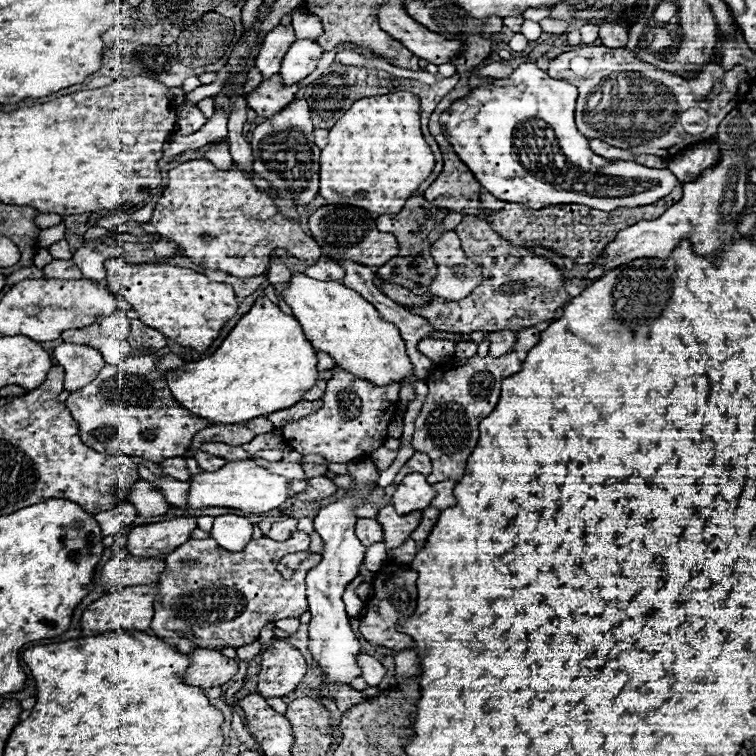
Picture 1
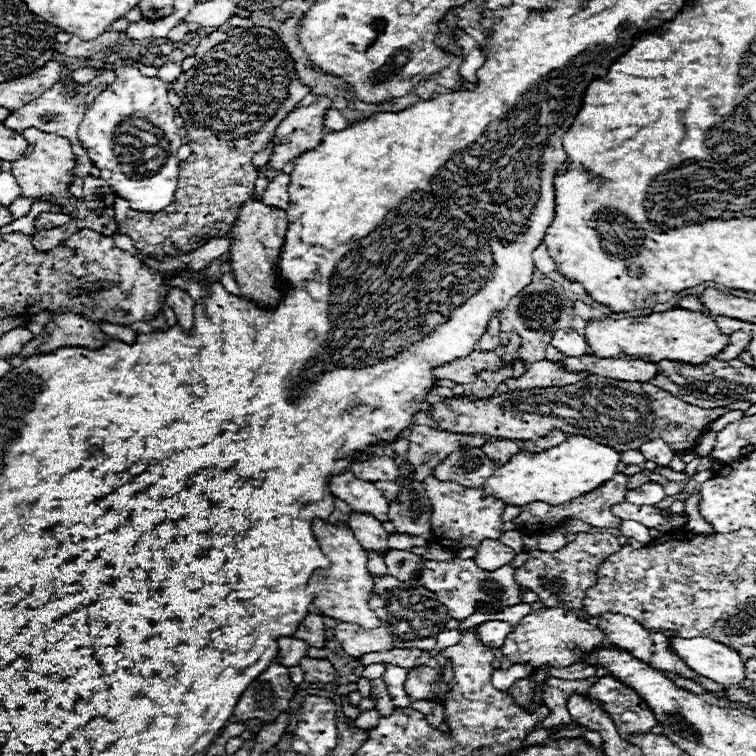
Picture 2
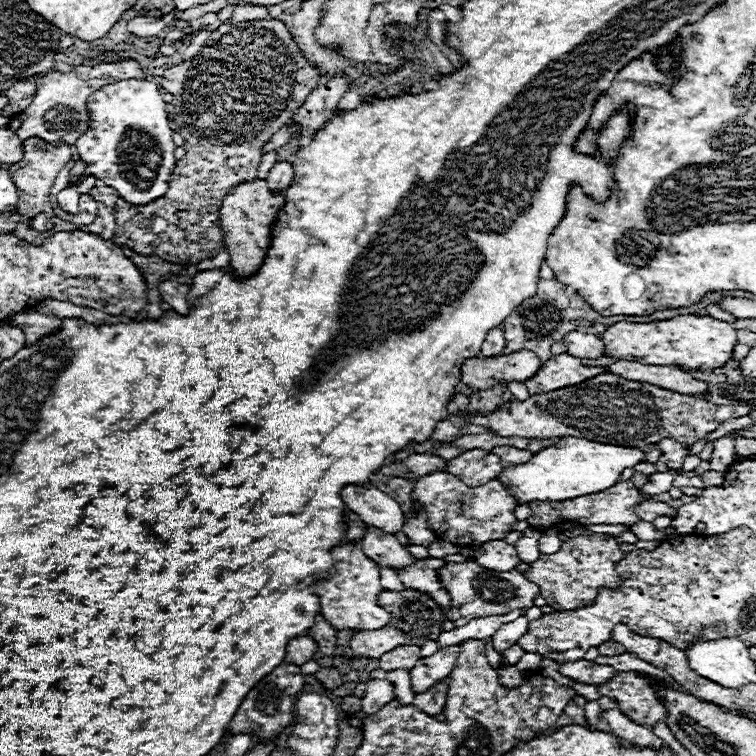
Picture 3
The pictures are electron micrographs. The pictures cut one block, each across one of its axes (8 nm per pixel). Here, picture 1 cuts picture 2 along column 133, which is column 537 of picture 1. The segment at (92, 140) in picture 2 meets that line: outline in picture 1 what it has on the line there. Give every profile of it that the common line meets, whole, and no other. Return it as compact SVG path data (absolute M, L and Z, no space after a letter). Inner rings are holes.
M524 60L508 78L482 84L468 96L454 100L450 108L440 114L440 126L454 146L454 152L490 194L506 202L530 204L530 208L544 208L546 204L584 204L588 208L612 212L614 208L654 204L668 196L676 186L682 186L666 168L646 168L638 162L610 160L594 154L588 140L574 124L576 96L578 90L572 84L554 80L534 62Z

